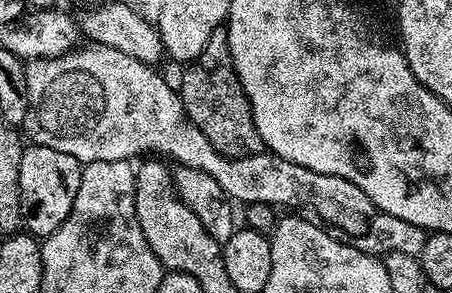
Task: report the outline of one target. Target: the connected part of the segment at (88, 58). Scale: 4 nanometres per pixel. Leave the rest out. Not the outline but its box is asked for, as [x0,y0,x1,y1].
[23,44,376,237]

